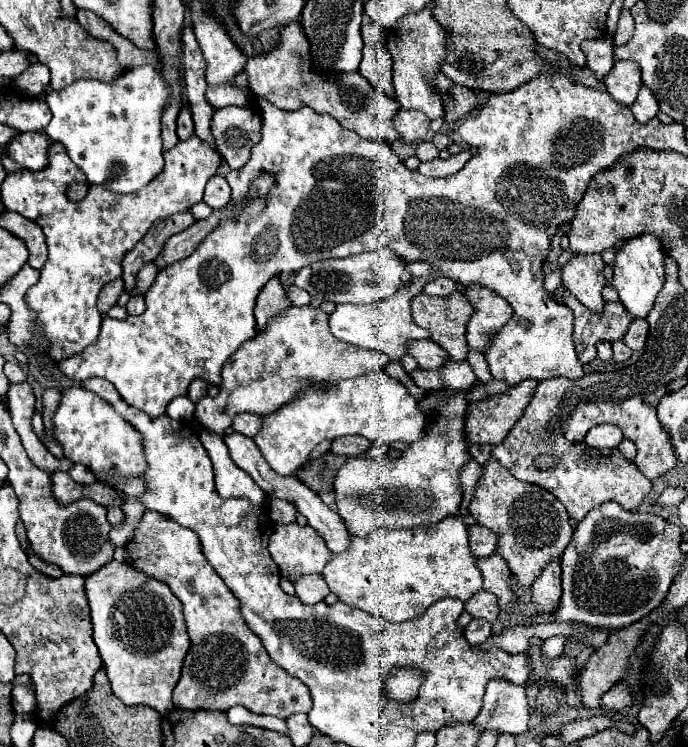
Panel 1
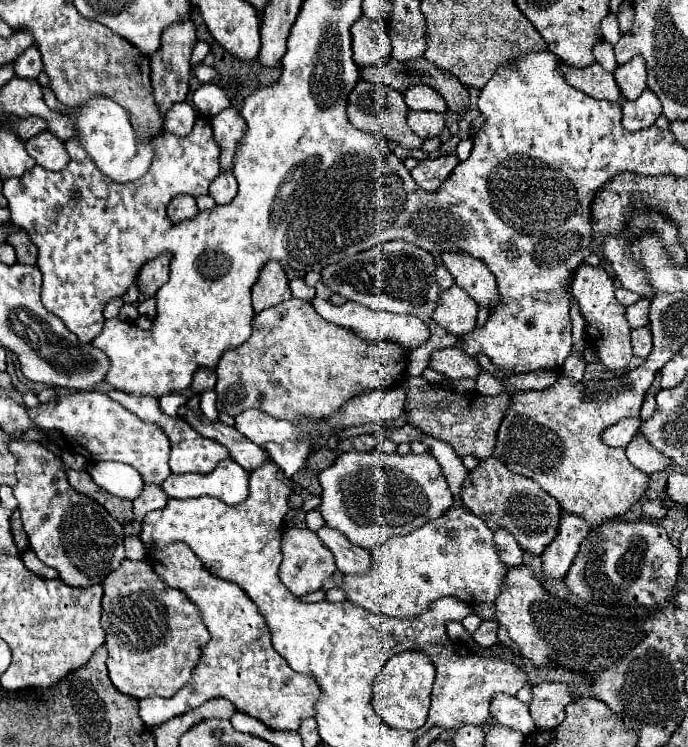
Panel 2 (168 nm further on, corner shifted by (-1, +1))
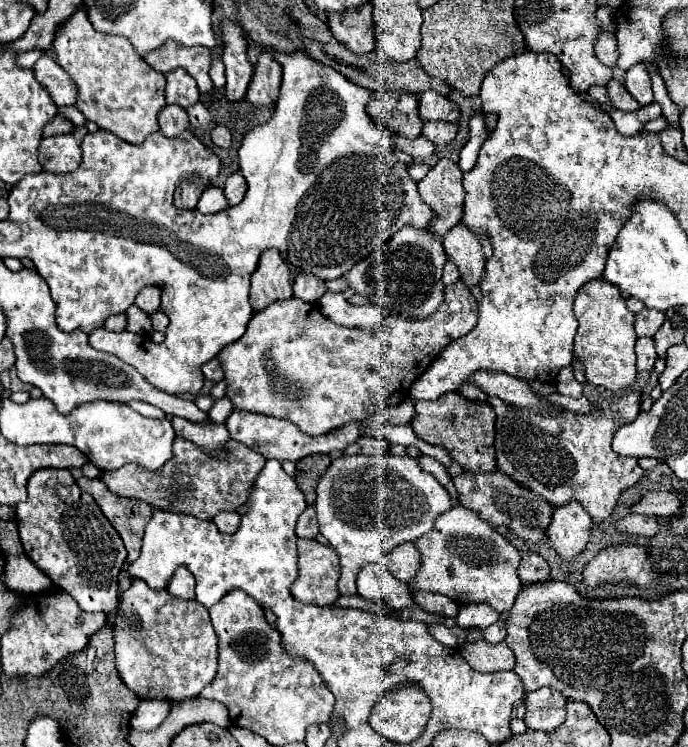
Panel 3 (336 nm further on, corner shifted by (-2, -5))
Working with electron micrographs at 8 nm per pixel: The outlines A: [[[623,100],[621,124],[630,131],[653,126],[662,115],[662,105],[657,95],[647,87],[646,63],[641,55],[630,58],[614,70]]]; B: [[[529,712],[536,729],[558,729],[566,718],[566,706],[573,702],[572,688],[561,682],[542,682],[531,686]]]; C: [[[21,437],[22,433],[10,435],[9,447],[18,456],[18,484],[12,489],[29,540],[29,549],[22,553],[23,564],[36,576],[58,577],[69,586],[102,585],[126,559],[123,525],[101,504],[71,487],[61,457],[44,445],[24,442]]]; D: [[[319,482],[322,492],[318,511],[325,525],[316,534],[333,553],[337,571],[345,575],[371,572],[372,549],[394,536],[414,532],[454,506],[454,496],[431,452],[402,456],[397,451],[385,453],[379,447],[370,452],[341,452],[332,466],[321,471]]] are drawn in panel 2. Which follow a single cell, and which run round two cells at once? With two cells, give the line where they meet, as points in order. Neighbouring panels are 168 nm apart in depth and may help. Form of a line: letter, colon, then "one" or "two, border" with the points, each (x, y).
A: two, border (648, 87), (635, 99), (623, 100)
B: one
C: two, border (29, 549), (46, 565), (52, 567), (58, 576)
D: two, border (325, 526), (332, 527), (350, 542), (371, 551)

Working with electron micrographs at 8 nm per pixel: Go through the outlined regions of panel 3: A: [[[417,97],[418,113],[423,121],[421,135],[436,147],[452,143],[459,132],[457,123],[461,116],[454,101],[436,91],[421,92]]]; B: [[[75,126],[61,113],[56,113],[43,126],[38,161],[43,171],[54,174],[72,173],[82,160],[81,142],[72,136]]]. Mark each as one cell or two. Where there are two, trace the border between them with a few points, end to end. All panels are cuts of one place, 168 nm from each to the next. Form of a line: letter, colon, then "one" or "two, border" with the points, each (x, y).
A: two, border (423, 121), (445, 120), (456, 123)
B: two, border (71, 133), (50, 135), (43, 138)

